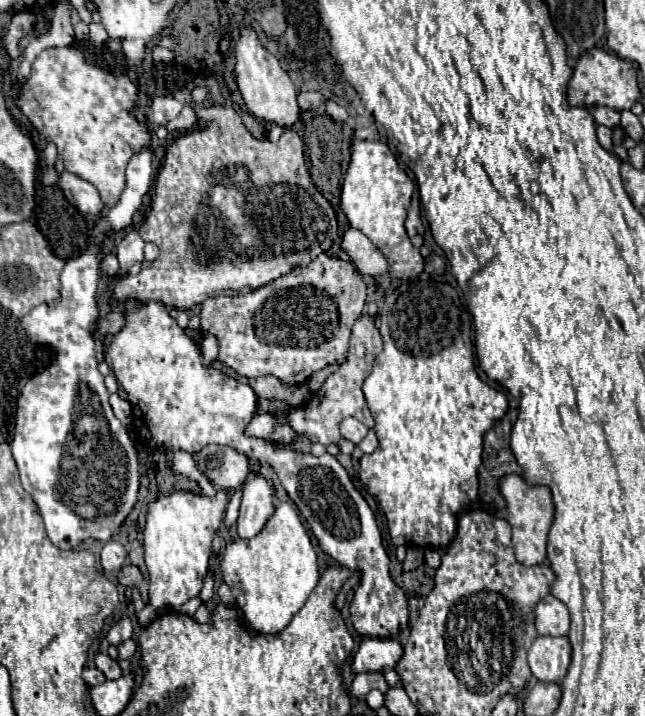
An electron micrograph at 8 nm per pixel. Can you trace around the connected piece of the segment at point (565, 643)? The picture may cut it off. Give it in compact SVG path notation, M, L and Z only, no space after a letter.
M537 636L529 648L529 666L537 680L559 684L569 668L571 644L567 636Z

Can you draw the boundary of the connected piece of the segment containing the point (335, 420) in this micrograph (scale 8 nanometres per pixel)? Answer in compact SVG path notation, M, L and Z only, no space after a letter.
M363 314L361 318L355 320L353 330L351 330L349 358L339 366L337 372L333 372L325 380L325 384L319 388L319 392L315 392L305 404L293 408L287 414L287 422L291 424L291 428L295 432L299 432L299 434L307 434L313 442L319 442L319 444L325 444L325 446L339 442L339 438L341 438L339 424L347 416L357 416L357 420L361 420L365 426L373 428L375 422L373 422L373 418L369 414L369 408L367 408L361 384L369 376L371 366L373 366L377 354L381 354L381 350L383 350L383 342L381 342L379 330L375 328L373 318L369 318L369 316Z

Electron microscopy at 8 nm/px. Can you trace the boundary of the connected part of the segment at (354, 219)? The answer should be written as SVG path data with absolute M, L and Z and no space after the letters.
M353 142L351 162L341 188L341 208L349 224L361 230L385 254L389 262L389 274L395 278L415 278L423 272L425 266L423 256L411 244L403 226L413 188L413 180L399 168L395 154L385 142Z

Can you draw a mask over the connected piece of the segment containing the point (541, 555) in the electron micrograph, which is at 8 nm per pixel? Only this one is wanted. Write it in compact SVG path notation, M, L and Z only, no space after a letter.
M503 476L501 494L507 500L507 522L513 528L513 548L519 564L537 566L547 558L547 534L553 524L553 500L545 486L529 486L521 476Z

